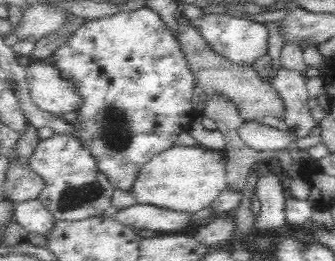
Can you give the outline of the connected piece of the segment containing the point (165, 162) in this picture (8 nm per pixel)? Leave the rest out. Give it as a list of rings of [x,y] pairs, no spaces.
[[[173,146],[147,161],[133,181],[136,204],[152,205],[174,212],[195,214],[208,208],[227,187],[226,156],[208,148]]]

